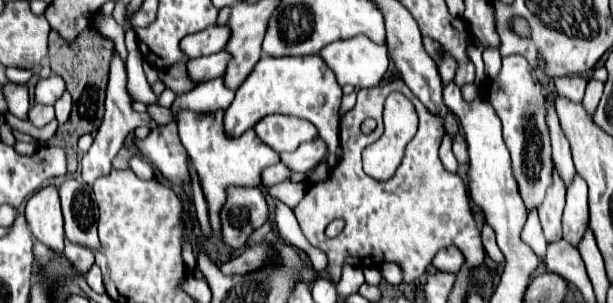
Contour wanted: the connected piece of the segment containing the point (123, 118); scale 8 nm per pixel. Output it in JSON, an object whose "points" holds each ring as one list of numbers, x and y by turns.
{"points":[[115,53,113,55,113,61,111,61,111,73,108,75,108,83,106,88,105,97,105,115,103,115,103,123,99,127,99,133,91,145,91,149,83,155,81,159,81,165,83,165,83,171,81,171,81,177,85,183,93,183,95,179,103,177,103,175,109,175,111,171,111,161,113,157,119,153,119,149,123,147,123,141,129,133,133,133,135,127,139,125,145,125,145,127,155,127,155,123,149,119,149,115,145,113,135,113,131,109,131,99,129,99,129,93,127,93,127,71,125,71,125,65,121,61,121,57]]}

